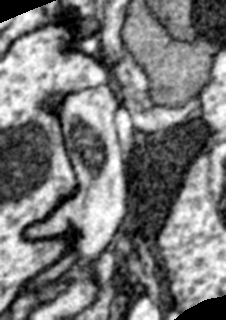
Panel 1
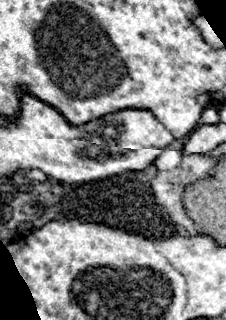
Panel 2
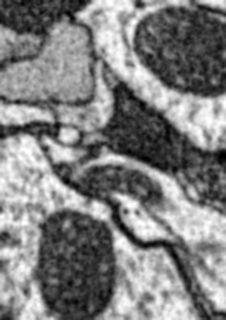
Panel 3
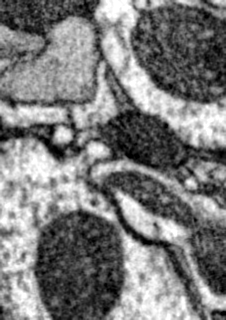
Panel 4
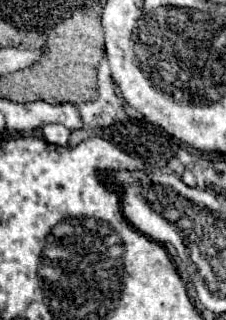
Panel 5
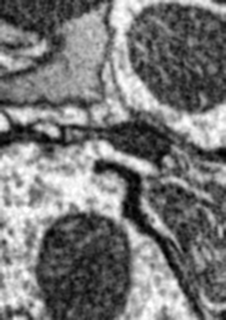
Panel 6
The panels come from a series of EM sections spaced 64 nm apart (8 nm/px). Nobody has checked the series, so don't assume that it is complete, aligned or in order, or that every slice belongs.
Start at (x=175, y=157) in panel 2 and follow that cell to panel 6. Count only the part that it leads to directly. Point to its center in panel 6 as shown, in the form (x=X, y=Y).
(x=47, y=129)

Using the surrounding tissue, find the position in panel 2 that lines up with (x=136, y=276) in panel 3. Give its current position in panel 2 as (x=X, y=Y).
(x=16, y=75)

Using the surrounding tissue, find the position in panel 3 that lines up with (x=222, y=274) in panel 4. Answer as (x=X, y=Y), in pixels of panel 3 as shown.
(x=223, y=276)

